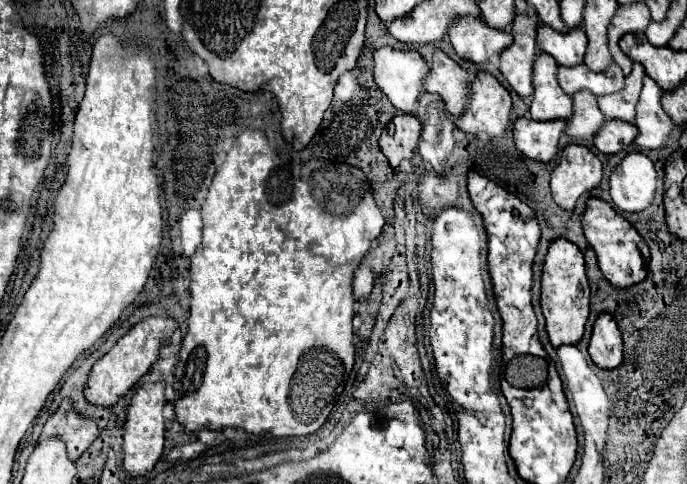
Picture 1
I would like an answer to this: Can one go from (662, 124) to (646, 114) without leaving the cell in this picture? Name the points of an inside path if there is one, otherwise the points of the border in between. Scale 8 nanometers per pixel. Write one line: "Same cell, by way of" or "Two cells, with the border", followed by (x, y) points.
Same cell, by way of (661, 126)

